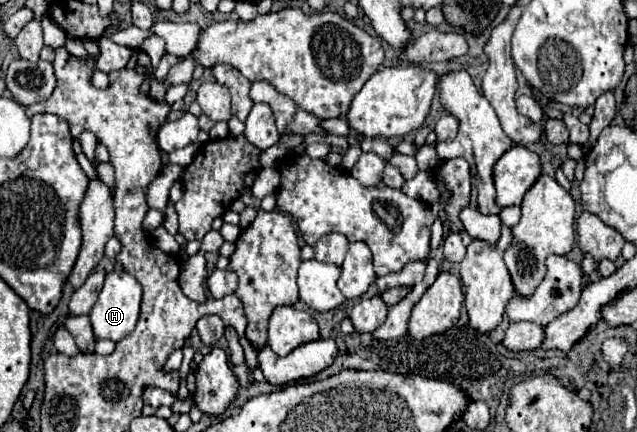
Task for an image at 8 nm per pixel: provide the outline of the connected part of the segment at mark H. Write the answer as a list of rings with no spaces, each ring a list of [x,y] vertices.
[[[120,271],[108,273],[104,287],[98,295],[98,301],[94,303],[94,307],[90,311],[90,323],[94,327],[96,339],[120,341],[122,337],[126,337],[136,327],[136,321],[140,315],[140,303],[142,303],[142,287],[134,277],[130,277],[124,271],[122,273]]]

